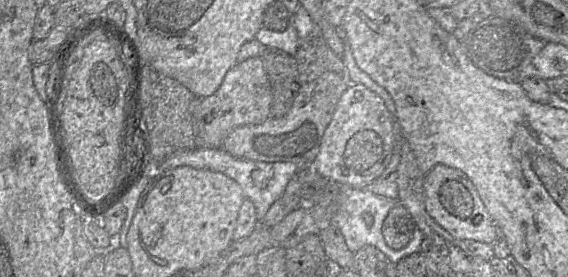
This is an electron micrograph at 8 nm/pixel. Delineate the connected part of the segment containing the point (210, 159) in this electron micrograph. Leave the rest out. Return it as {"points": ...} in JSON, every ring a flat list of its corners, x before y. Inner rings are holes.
{"points":[[222,148,219,149,177,149,158,166,157,172,165,172,179,166,206,169,220,172,234,180,241,188,244,198,255,206,256,219,260,223,270,206,280,199,289,181,298,173,298,168,291,162,266,163,233,157]]}

